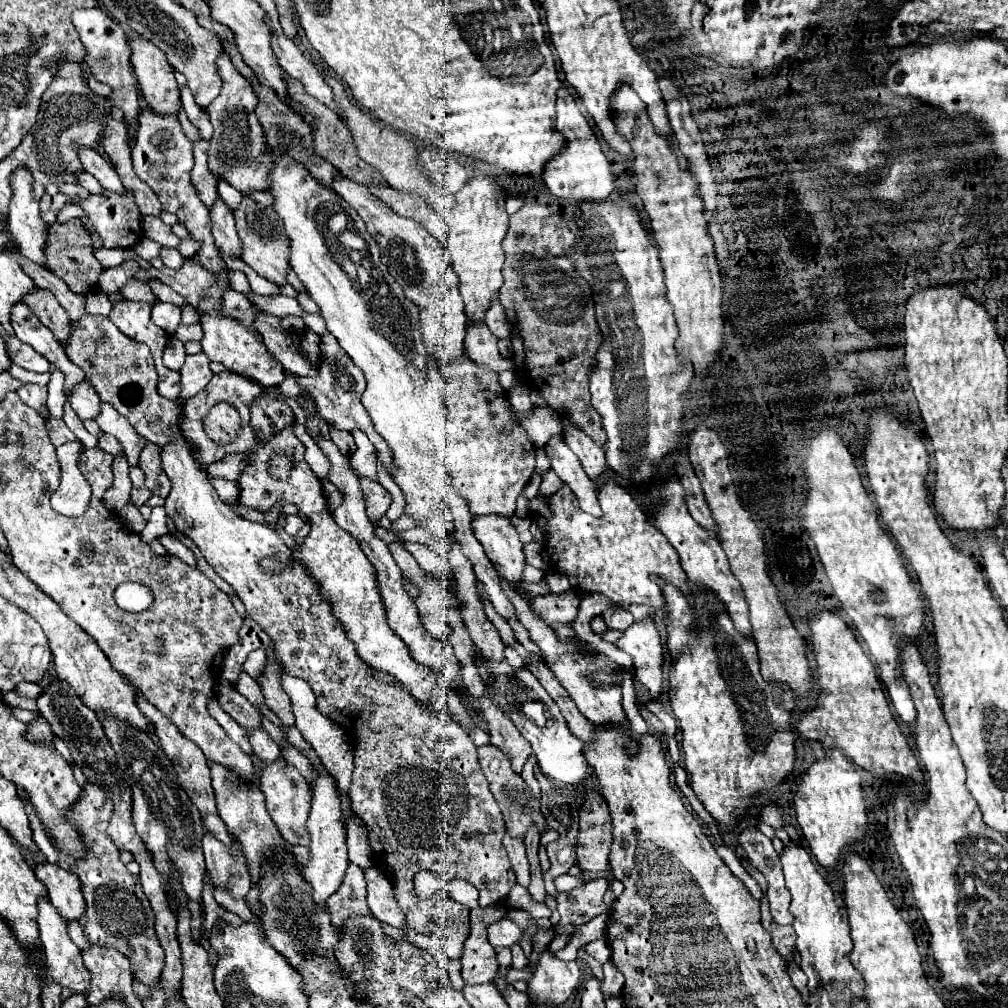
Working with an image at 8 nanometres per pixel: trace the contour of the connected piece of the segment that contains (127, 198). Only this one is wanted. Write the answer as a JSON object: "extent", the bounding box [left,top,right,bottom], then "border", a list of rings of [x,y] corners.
{"extent":[50,189,142,249],"border":[[[102,189],[98,195],[88,195],[88,197],[68,197],[64,193],[56,193],[52,197],[50,211],[60,213],[68,205],[80,205],[84,209],[84,217],[80,217],[80,223],[84,225],[84,231],[92,237],[92,233],[98,233],[102,241],[102,249],[132,249],[138,239],[142,237],[142,215],[140,209],[134,201],[134,191],[124,189],[124,193],[116,193],[110,189]]]}

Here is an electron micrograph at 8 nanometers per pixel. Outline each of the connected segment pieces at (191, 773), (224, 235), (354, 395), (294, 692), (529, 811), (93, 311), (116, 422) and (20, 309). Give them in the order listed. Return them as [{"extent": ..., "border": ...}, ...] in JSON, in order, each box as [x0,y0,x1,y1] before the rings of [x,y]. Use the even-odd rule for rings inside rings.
[{"extent":[136,689,232,845],"border":[[[136,689],[136,697],[138,697],[138,707],[140,707],[140,711],[142,711],[144,717],[154,725],[154,733],[156,733],[156,737],[158,737],[158,741],[160,741],[160,747],[162,747],[162,749],[168,753],[168,757],[172,759],[174,769],[176,769],[178,779],[180,779],[180,785],[184,787],[184,791],[188,793],[188,797],[192,799],[192,803],[198,807],[206,829],[208,829],[216,839],[220,839],[220,841],[224,841],[224,843],[228,845],[228,843],[232,841],[232,837],[228,835],[226,825],[224,825],[224,823],[220,821],[220,817],[218,817],[218,809],[216,809],[216,801],[214,801],[214,789],[212,789],[212,785],[210,785],[210,769],[208,769],[208,765],[206,765],[204,753],[200,751],[200,747],[198,747],[196,743],[188,741],[188,739],[176,729],[176,725],[170,725],[168,717],[164,717],[164,715],[160,713],[160,709],[156,709],[152,703],[144,701],[144,697],[142,697],[142,693],[140,693],[138,689]]]},{"extent":[210,197,240,257],"border":[[[220,197],[214,201],[210,209],[210,217],[212,217],[212,235],[216,245],[224,253],[240,257],[240,239],[234,227],[234,215],[228,207],[224,207],[224,201],[220,201]]]},{"extent":[284,333,394,477],"border":[[[332,333],[320,335],[320,339],[322,340],[320,343],[320,361],[322,364],[319,365],[320,373],[318,373],[318,377],[298,377],[298,375],[294,375],[294,373],[290,373],[290,371],[286,371],[286,369],[284,369],[284,373],[290,375],[290,377],[296,377],[296,383],[300,385],[300,389],[304,389],[304,391],[316,401],[316,405],[318,405],[318,415],[320,415],[322,419],[326,419],[332,427],[336,427],[336,429],[340,429],[340,431],[354,431],[354,429],[364,431],[364,433],[368,435],[370,443],[376,447],[380,463],[384,465],[384,469],[386,469],[388,475],[392,477],[392,473],[394,473],[392,451],[388,449],[388,443],[376,433],[376,429],[374,429],[374,425],[372,425],[372,419],[368,417],[368,411],[364,409],[364,405],[360,405],[360,395],[362,395],[362,391],[364,391],[364,385],[366,385],[364,373],[350,361],[350,357],[344,353],[344,349],[340,349],[340,345]],[[344,375],[350,377],[350,385],[348,385],[348,387],[340,383],[340,379],[342,379]]]},{"extent":[282,675,354,795],"border":[[[284,675],[282,677],[282,685],[284,685],[284,691],[288,693],[290,701],[292,701],[292,711],[294,711],[294,717],[296,717],[296,729],[302,733],[302,737],[314,747],[314,751],[322,757],[324,765],[328,765],[334,773],[336,773],[336,781],[338,781],[338,789],[342,793],[348,795],[348,789],[350,789],[350,777],[352,777],[352,771],[354,771],[354,753],[352,753],[352,747],[348,743],[348,737],[346,737],[346,731],[330,721],[326,715],[322,715],[316,707],[316,697],[310,689],[310,685],[302,679],[294,679],[290,675]]]},{"extent":[490,759,546,837],"border":[[[508,759],[502,761],[500,771],[492,777],[490,791],[502,809],[508,833],[512,837],[524,837],[530,823],[536,823],[538,831],[542,833],[546,819],[540,811],[540,801],[530,793],[524,779],[512,771]]]},{"extent":[85,290,112,316],"border":[[[97,290],[95,292],[91,291],[85,295],[85,312],[90,315],[108,316],[112,309],[112,303],[109,301],[107,295],[102,293],[100,290]]]},{"extent":[96,401,142,467],"border":[[[102,401],[100,403],[100,417],[96,417],[96,423],[104,433],[114,435],[122,443],[128,463],[132,467],[136,467],[138,455],[142,449],[142,439],[136,433],[136,429],[126,421],[126,417],[120,417],[120,413],[116,413],[116,409],[112,409],[112,405],[108,405],[108,401]]]},{"extent":[12,301,84,395],"border":[[[20,301],[20,305],[16,305],[16,309],[12,309],[12,329],[20,341],[32,345],[50,363],[58,365],[66,373],[66,383],[64,383],[66,395],[70,393],[70,389],[76,383],[80,383],[84,379],[84,371],[68,361],[64,347],[56,341],[54,333],[48,327],[44,327],[38,317],[34,317],[32,309],[28,309],[28,305],[24,301]]]}]

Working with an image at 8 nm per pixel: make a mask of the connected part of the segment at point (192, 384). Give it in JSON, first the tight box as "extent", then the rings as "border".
{"extent":[180,353,212,399],"border":[[[196,353],[196,355],[188,355],[182,369],[180,369],[180,375],[182,375],[182,393],[180,393],[180,399],[186,399],[186,397],[194,397],[198,391],[202,391],[208,381],[212,379],[212,369],[208,367],[210,361],[208,357],[204,357],[204,353]]]}

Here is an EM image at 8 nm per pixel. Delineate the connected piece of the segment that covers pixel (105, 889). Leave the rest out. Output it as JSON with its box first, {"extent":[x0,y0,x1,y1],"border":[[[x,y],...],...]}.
{"extent":[56,783,164,985],"border":[[[86,783],[82,789],[84,797],[80,797],[80,805],[76,805],[72,813],[68,813],[68,821],[72,821],[80,837],[84,837],[84,845],[88,845],[88,857],[74,859],[68,857],[68,853],[60,853],[60,849],[56,849],[58,865],[78,875],[82,883],[86,911],[84,917],[80,919],[80,925],[90,943],[102,947],[116,947],[134,965],[132,967],[134,977],[138,977],[144,985],[154,985],[164,967],[164,951],[154,931],[152,907],[146,895],[142,893],[140,879],[132,875],[124,863],[120,863],[120,851],[106,833],[112,815],[112,801],[104,795],[104,791],[98,785]]]}

